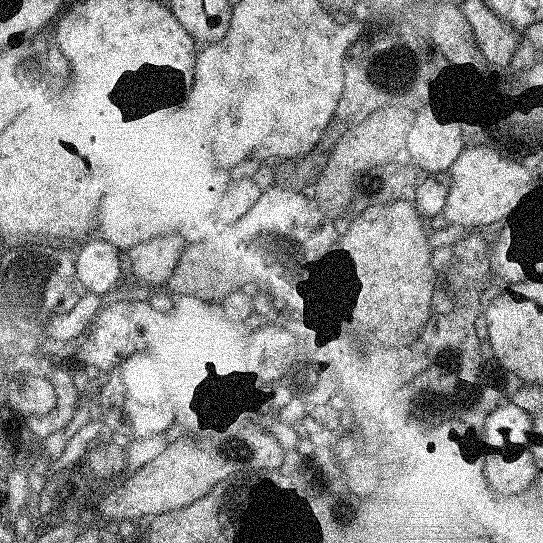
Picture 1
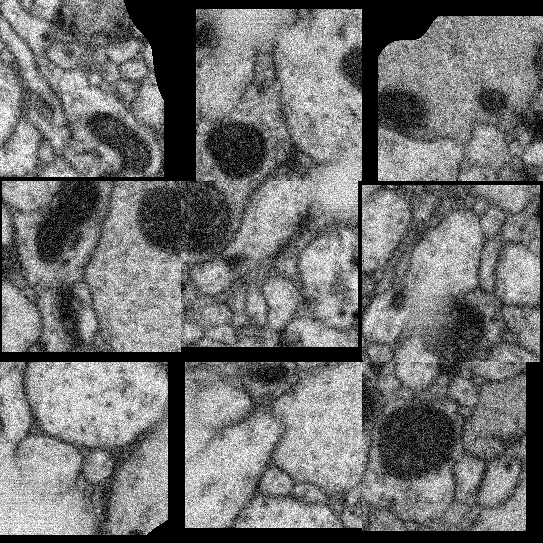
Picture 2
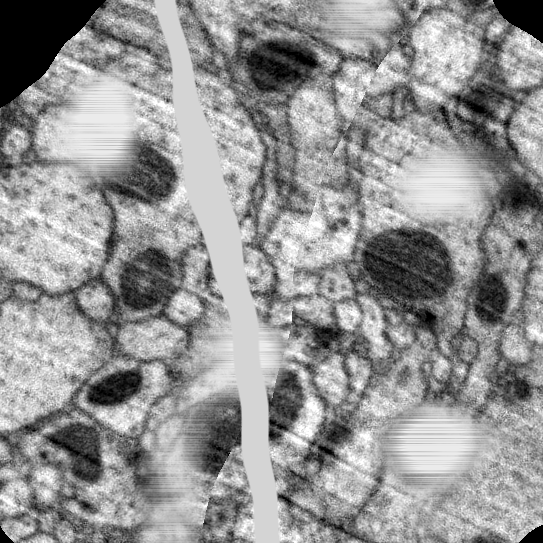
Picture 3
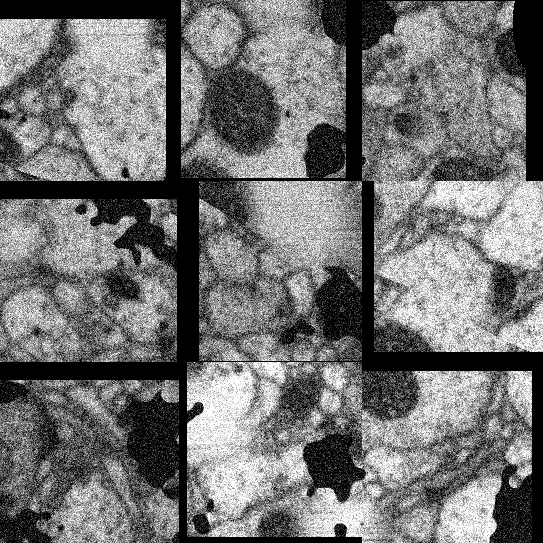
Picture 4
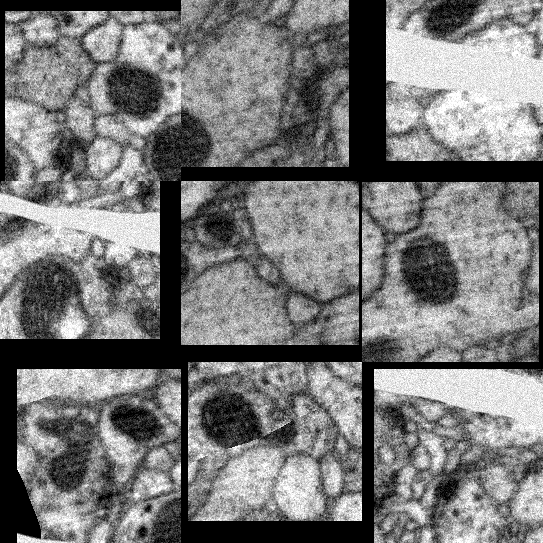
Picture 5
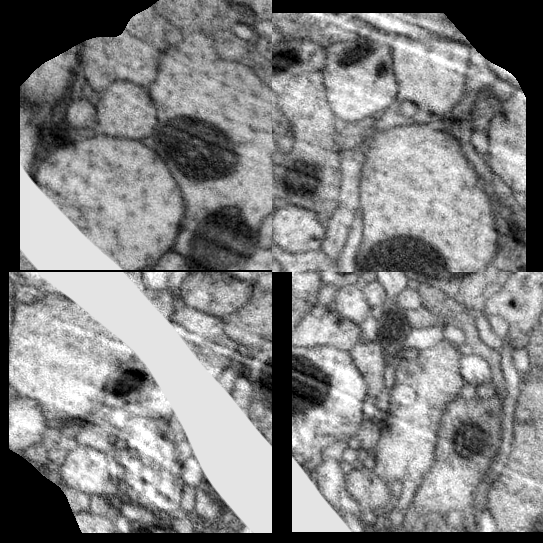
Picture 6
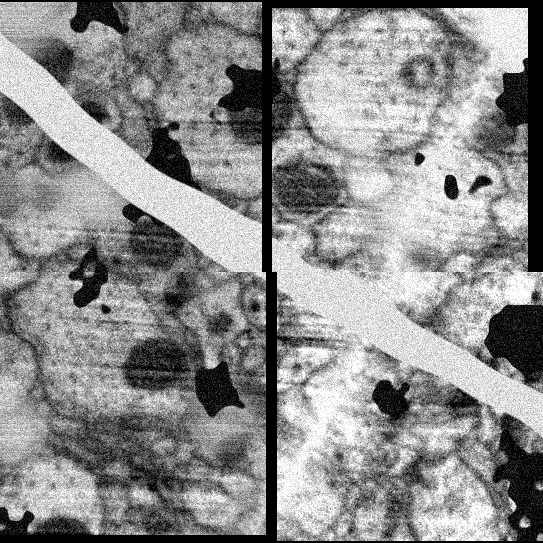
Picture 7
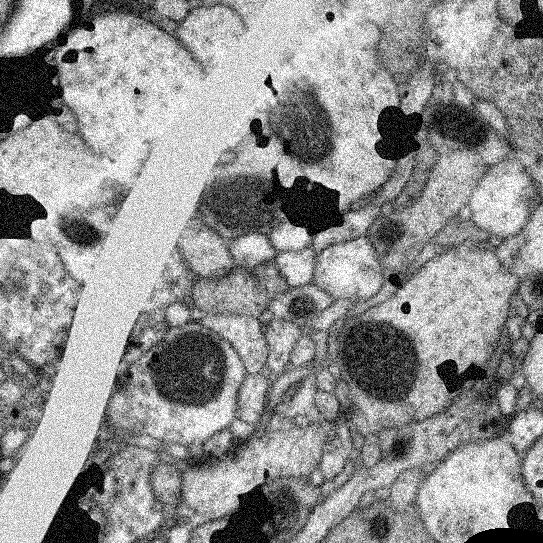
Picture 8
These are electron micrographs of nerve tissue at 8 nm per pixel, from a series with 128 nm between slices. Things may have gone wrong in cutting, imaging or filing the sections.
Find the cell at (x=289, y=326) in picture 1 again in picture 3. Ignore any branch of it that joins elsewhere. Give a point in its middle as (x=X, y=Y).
(x=320, y=224)

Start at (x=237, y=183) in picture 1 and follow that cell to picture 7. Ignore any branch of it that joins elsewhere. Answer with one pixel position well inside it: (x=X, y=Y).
(x=254, y=299)

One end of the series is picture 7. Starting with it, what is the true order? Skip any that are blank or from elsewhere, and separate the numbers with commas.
7, 4, 6, 8, 3, 5, 2, 1

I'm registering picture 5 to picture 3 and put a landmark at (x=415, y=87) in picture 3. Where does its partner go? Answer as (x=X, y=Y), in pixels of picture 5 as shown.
(x=298, y=8)

